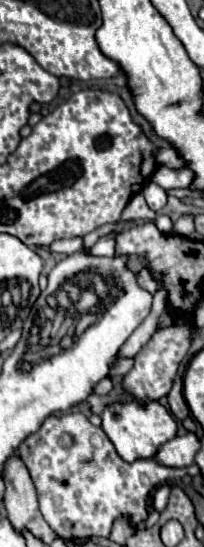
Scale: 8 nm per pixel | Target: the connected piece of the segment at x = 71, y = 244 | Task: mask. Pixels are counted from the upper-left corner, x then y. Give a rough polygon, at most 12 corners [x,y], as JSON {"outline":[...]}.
{"outline":[[60,239],[48,249],[72,255],[82,247],[82,239]]}

